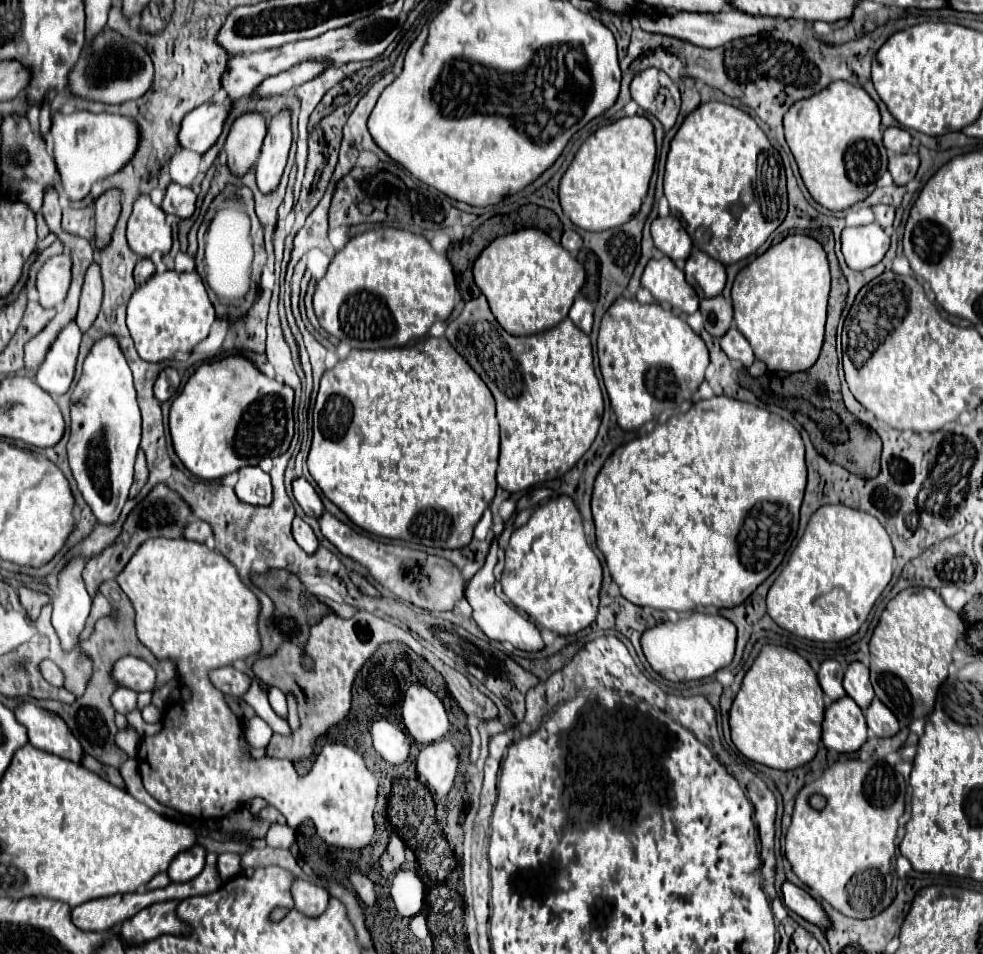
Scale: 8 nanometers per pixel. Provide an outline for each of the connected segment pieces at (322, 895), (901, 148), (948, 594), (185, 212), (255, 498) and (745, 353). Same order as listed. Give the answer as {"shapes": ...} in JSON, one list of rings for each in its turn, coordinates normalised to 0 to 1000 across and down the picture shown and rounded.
{"shapes":[[[[310,921],[298,923],[296,938],[300,944],[300,953],[314,961],[329,957],[329,953],[333,951],[333,944],[335,944],[335,936],[329,930],[320,928],[316,923],[310,923]]],[[[902,133],[898,139],[898,150],[906,160],[923,160],[927,152],[927,142],[917,133]]],[[[959,615],[959,617],[957,617],[957,626],[959,626],[961,634],[967,636],[969,640],[974,640],[974,643],[976,643],[976,640],[982,636],[982,632],[984,632],[984,622],[978,619],[978,617],[974,617],[974,615]]],[[[174,192],[170,196],[164,219],[170,225],[180,225],[182,230],[192,230],[198,223],[198,215],[200,215],[200,204],[192,196],[186,196],[182,192]]],[[[247,490],[241,494],[243,504],[239,517],[247,527],[274,529],[276,527],[276,502],[266,490]]],[[[744,343],[744,345],[731,355],[731,360],[733,360],[733,366],[740,370],[742,376],[750,376],[750,378],[754,378],[758,385],[762,385],[762,383],[768,378],[762,357],[760,357],[748,343]]]]}

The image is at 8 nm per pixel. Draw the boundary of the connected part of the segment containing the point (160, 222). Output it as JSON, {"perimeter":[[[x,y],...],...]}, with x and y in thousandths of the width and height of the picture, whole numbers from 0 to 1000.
{"perimeter":[[[152,204],[137,211],[135,223],[129,234],[129,253],[137,267],[154,269],[158,263],[164,267],[174,263],[174,236],[168,223],[156,215]]]}

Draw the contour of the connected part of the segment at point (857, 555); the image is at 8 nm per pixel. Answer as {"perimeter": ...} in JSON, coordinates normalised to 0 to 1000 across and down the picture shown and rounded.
{"perimeter":[[[837,529],[825,540],[815,567],[784,613],[780,622],[780,643],[795,659],[811,668],[825,672],[858,672],[870,666],[880,653],[888,632],[906,609],[906,603],[908,573],[898,550],[890,542],[862,529]]]}

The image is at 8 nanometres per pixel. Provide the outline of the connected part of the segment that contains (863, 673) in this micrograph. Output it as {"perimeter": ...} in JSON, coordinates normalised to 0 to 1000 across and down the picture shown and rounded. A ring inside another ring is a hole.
{"perimeter":[[[868,693],[862,699],[860,710],[858,710],[858,722],[862,724],[862,729],[866,733],[870,733],[870,737],[878,745],[882,743],[882,739],[890,731],[888,720],[886,720],[886,714],[884,714],[884,701],[878,695],[874,695],[874,693]]]}

